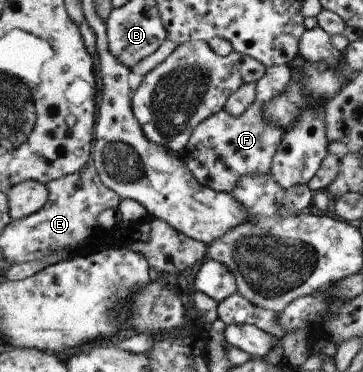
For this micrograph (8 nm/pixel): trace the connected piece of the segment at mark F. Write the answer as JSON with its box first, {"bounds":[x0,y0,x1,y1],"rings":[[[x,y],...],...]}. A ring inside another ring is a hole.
{"bounds":[183,65,293,193],"rings":[[[291,65],[267,67],[265,75],[257,82],[257,97],[252,106],[242,116],[232,116],[228,111],[220,111],[206,119],[193,132],[188,146],[183,150],[183,159],[195,177],[216,192],[232,193],[241,176],[270,175],[278,149],[286,131],[271,125],[265,118],[267,104],[282,94],[293,78]]]}

